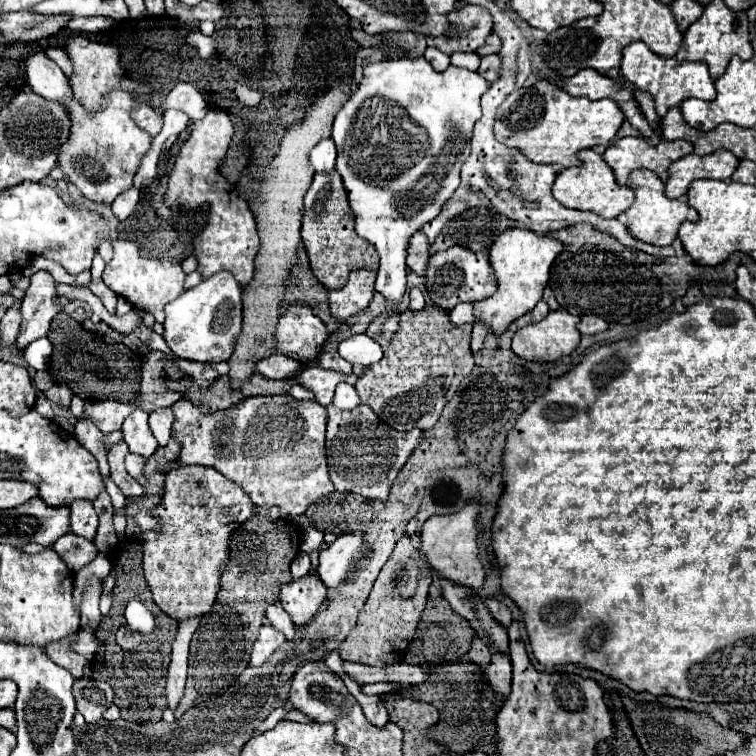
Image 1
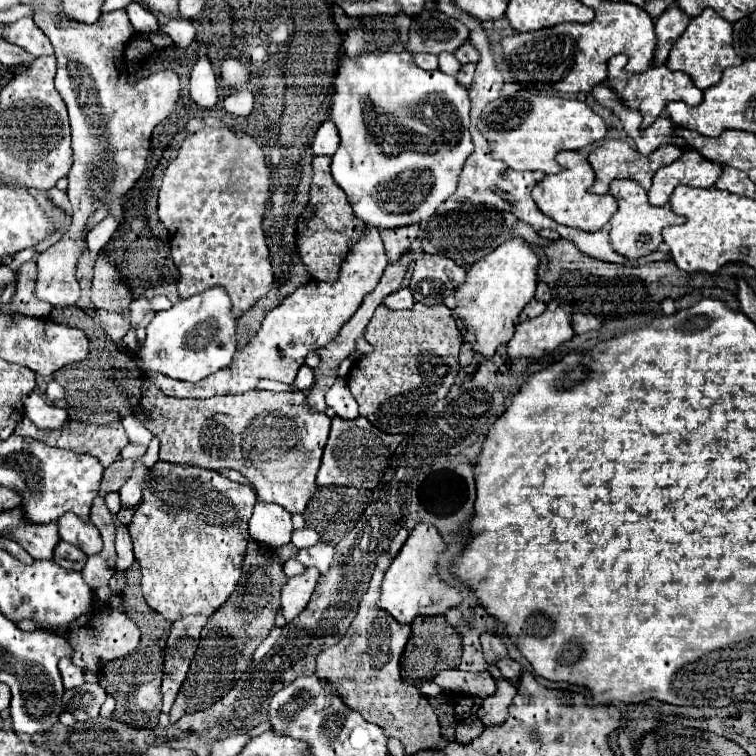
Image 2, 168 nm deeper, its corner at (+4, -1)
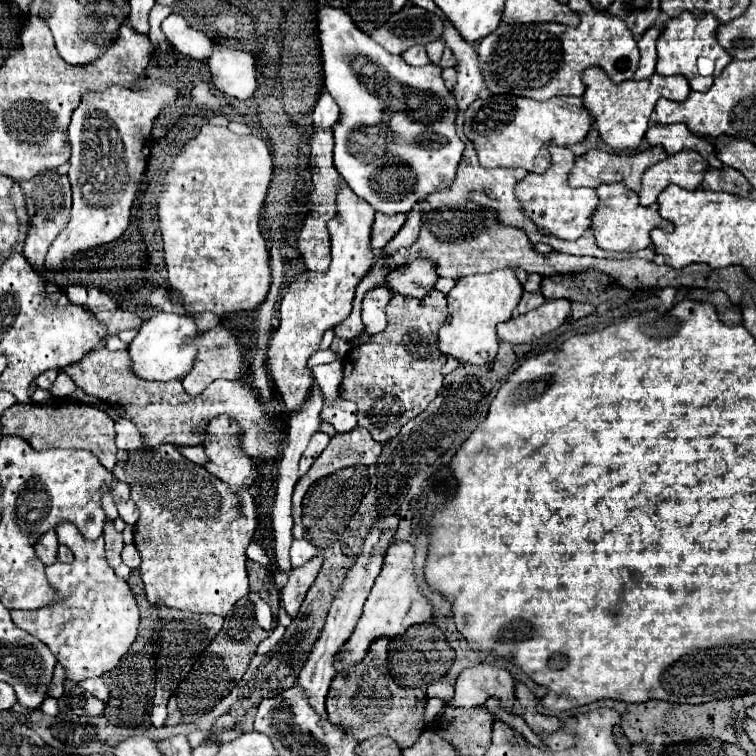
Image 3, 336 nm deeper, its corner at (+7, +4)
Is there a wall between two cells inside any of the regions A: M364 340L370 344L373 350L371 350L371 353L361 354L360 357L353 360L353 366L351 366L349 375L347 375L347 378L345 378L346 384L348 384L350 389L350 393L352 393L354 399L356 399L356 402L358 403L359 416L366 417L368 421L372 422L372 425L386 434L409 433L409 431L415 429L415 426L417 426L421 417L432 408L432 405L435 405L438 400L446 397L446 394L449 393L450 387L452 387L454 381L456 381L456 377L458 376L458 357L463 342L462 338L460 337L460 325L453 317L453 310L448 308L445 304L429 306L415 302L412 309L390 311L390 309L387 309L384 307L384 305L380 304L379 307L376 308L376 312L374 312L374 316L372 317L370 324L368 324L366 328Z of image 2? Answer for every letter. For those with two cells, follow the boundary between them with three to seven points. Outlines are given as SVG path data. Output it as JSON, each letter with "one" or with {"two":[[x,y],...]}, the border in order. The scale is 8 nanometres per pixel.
{"A":"one"}

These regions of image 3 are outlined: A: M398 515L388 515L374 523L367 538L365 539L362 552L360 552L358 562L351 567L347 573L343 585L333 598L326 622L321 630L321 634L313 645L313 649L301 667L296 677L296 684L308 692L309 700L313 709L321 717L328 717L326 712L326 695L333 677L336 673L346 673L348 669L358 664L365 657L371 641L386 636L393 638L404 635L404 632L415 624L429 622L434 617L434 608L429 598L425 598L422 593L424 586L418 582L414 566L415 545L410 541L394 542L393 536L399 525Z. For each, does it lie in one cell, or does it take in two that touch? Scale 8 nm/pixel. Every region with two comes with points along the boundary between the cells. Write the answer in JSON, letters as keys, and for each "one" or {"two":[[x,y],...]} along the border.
{"A":{"two":[[392,540],[384,552],[380,572],[372,583],[361,615],[336,654],[336,672]]}}

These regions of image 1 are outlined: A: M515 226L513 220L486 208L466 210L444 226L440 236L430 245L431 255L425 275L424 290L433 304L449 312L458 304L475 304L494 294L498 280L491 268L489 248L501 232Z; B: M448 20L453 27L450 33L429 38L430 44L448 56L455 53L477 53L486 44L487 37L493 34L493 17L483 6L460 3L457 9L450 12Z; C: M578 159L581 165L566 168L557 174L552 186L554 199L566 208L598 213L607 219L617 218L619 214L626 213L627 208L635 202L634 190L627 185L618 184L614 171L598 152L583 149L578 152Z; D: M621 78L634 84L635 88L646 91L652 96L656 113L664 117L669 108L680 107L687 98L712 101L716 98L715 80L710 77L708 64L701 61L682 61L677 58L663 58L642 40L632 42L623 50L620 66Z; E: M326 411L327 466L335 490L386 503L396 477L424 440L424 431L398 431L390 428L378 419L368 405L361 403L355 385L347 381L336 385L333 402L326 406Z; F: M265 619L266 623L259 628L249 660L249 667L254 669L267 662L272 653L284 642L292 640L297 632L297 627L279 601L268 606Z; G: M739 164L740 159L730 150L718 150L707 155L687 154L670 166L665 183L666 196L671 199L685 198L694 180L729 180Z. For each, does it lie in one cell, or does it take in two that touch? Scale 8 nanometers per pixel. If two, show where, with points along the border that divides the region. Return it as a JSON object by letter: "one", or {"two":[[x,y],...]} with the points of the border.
{"A":{"two":[[488,249],[474,251],[465,245],[455,244],[431,255]]},"B":"one","C":"one","D":"one","E":{"two":[[360,404],[349,410],[332,405]]},"F":{"two":[[266,622],[275,627],[286,640]]},"G":"one"}

